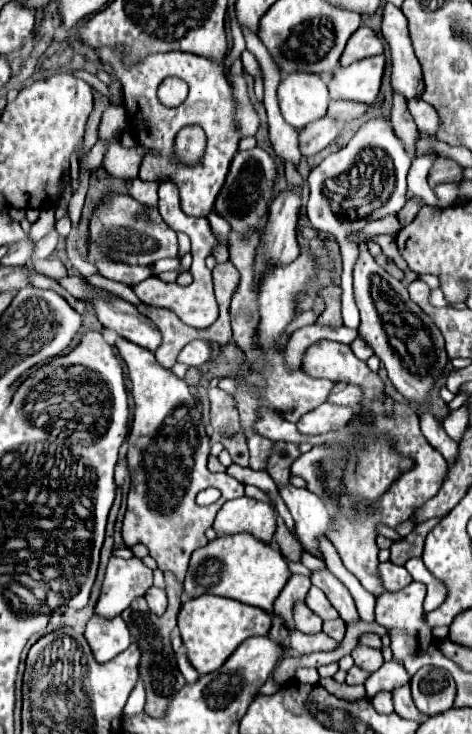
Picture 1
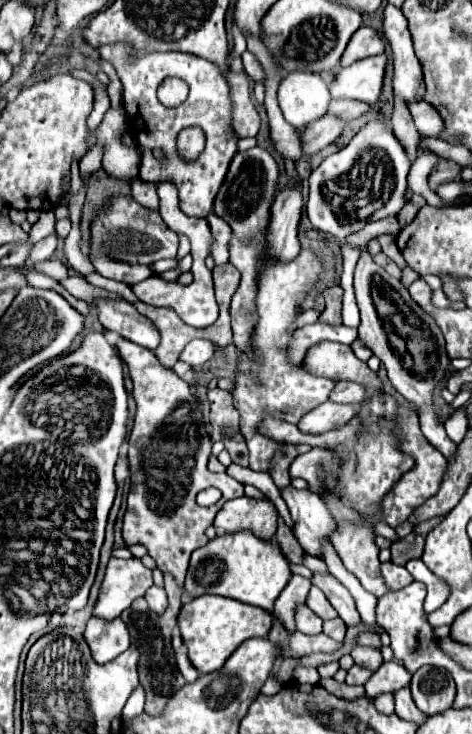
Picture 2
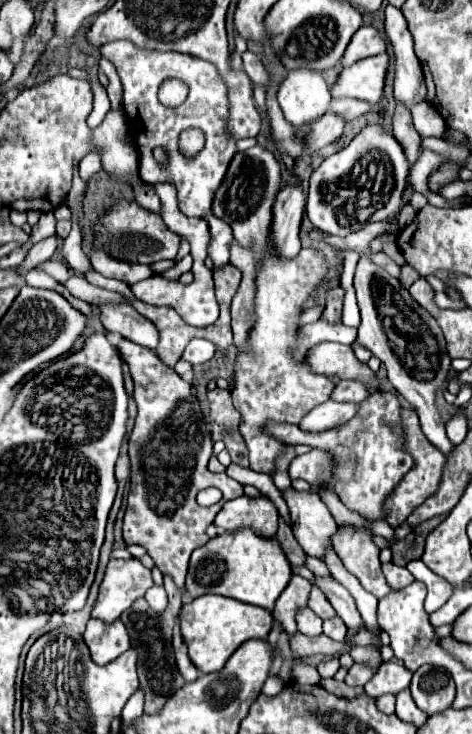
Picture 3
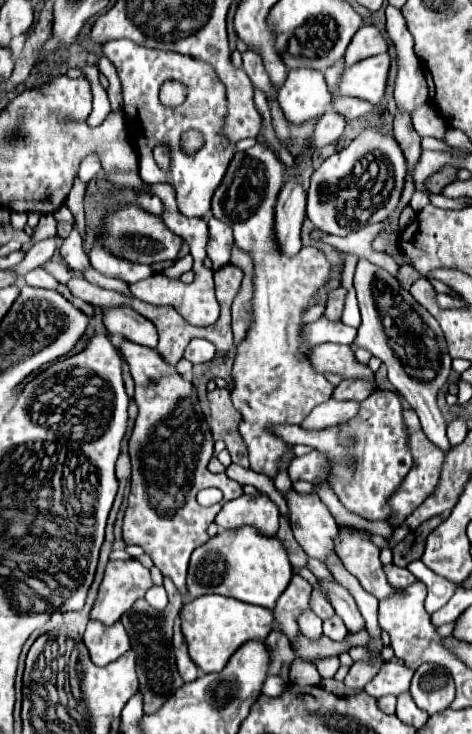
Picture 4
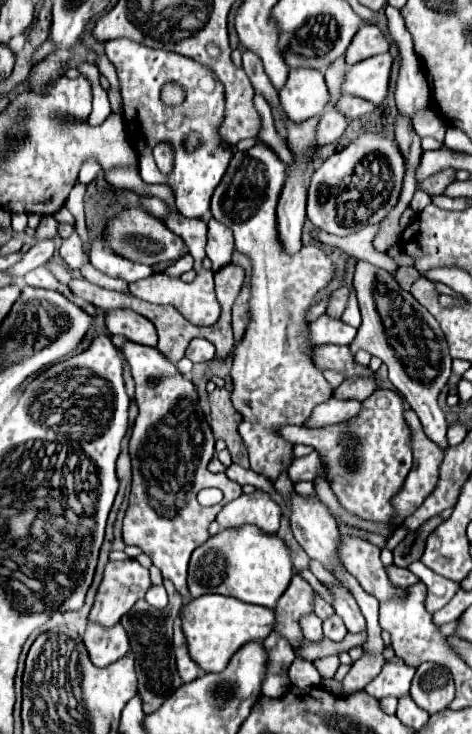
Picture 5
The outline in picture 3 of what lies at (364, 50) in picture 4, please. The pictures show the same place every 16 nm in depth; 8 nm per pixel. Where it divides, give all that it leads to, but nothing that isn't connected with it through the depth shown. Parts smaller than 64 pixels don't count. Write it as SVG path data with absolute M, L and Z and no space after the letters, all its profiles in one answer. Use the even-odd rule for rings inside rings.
M362 26L362 28L358 28L356 36L352 36L352 40L342 56L342 66L350 66L362 58L376 56L382 52L386 52L386 40L382 38L382 34L372 26Z

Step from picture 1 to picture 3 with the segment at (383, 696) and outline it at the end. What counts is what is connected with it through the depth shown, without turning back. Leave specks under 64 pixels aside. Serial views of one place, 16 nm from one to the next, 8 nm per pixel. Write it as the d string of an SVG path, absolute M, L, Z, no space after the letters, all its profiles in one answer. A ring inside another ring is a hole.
M384 694L384 696L378 696L376 698L376 708L384 714L394 714L394 696L392 694Z

